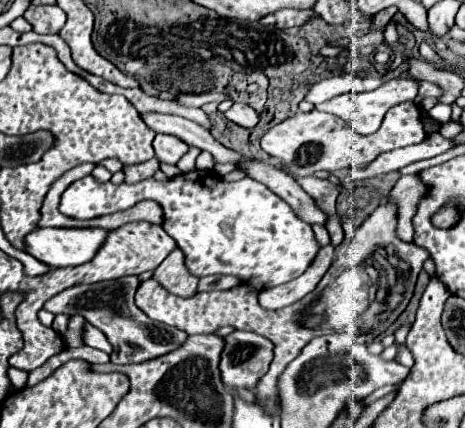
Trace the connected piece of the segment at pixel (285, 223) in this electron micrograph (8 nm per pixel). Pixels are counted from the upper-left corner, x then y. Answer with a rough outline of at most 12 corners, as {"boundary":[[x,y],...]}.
{"boundary":[[252,178],[168,182],[66,188],[74,218],[162,206],[198,278],[256,290],[300,276],[312,226]]}

